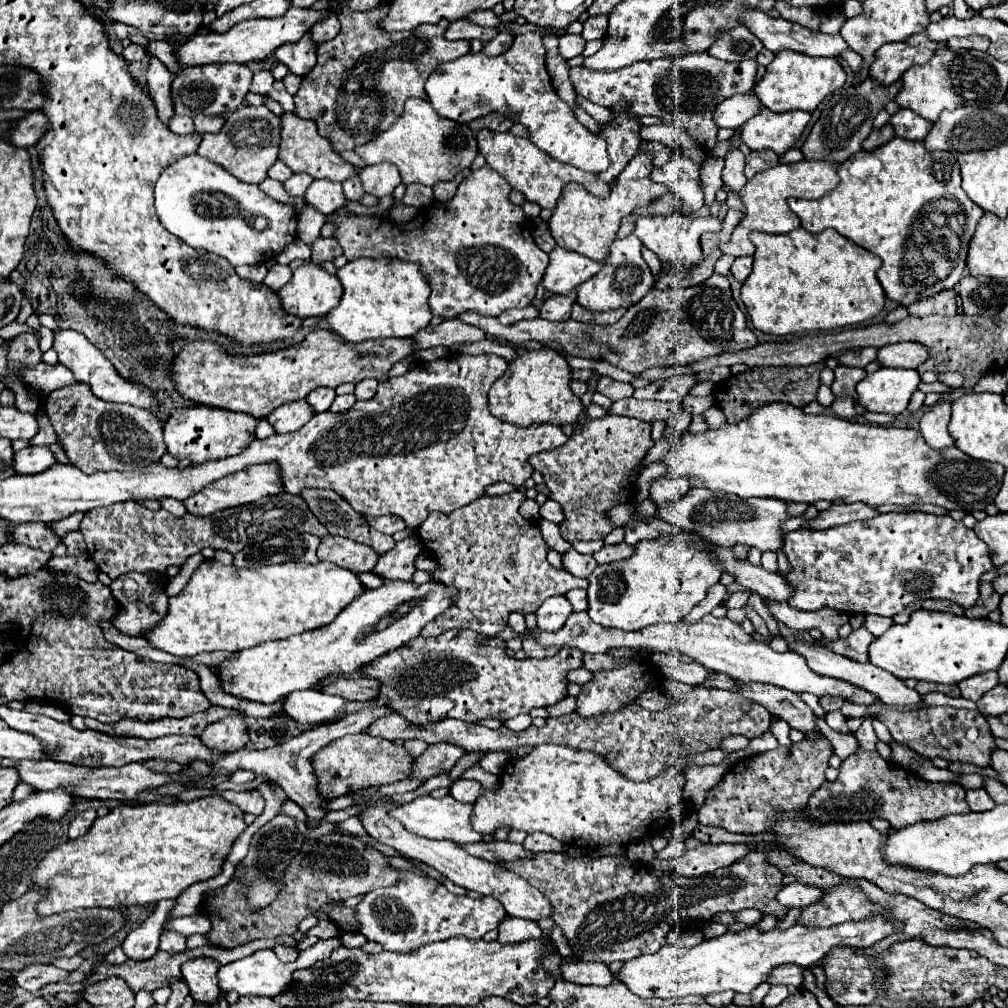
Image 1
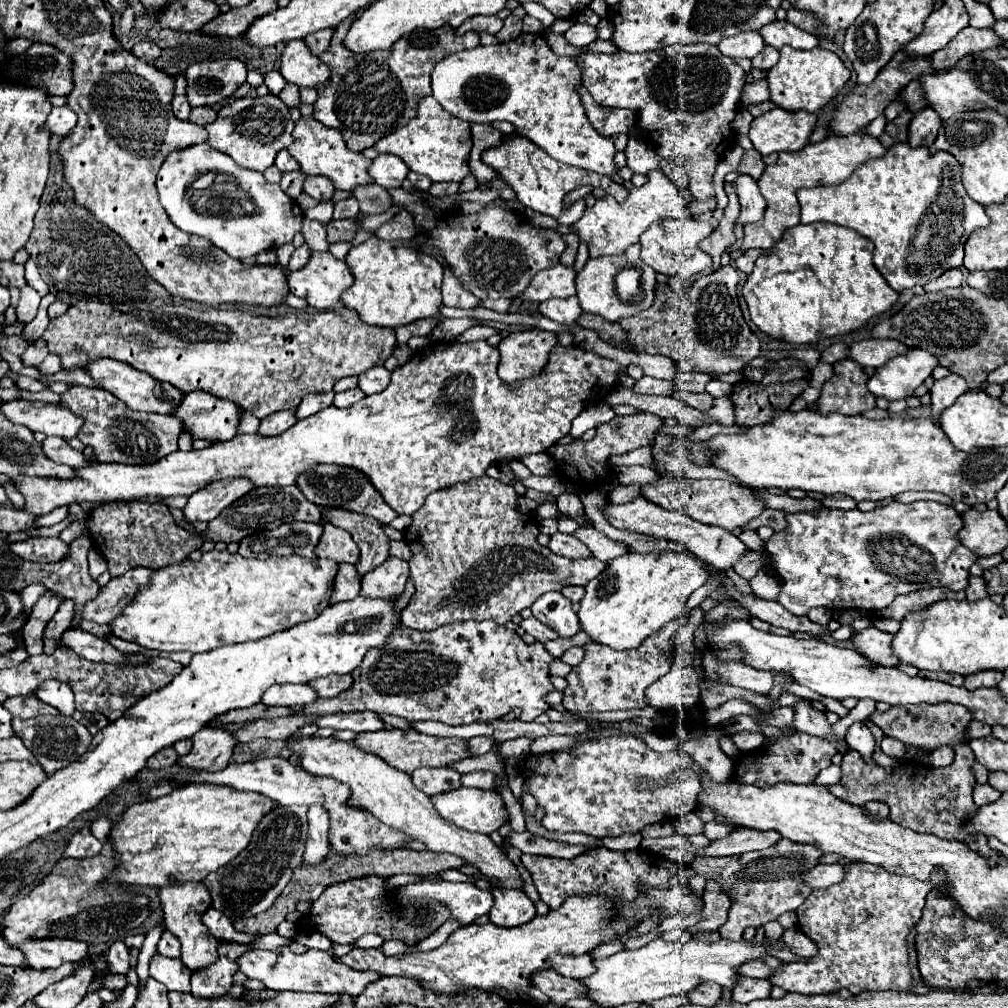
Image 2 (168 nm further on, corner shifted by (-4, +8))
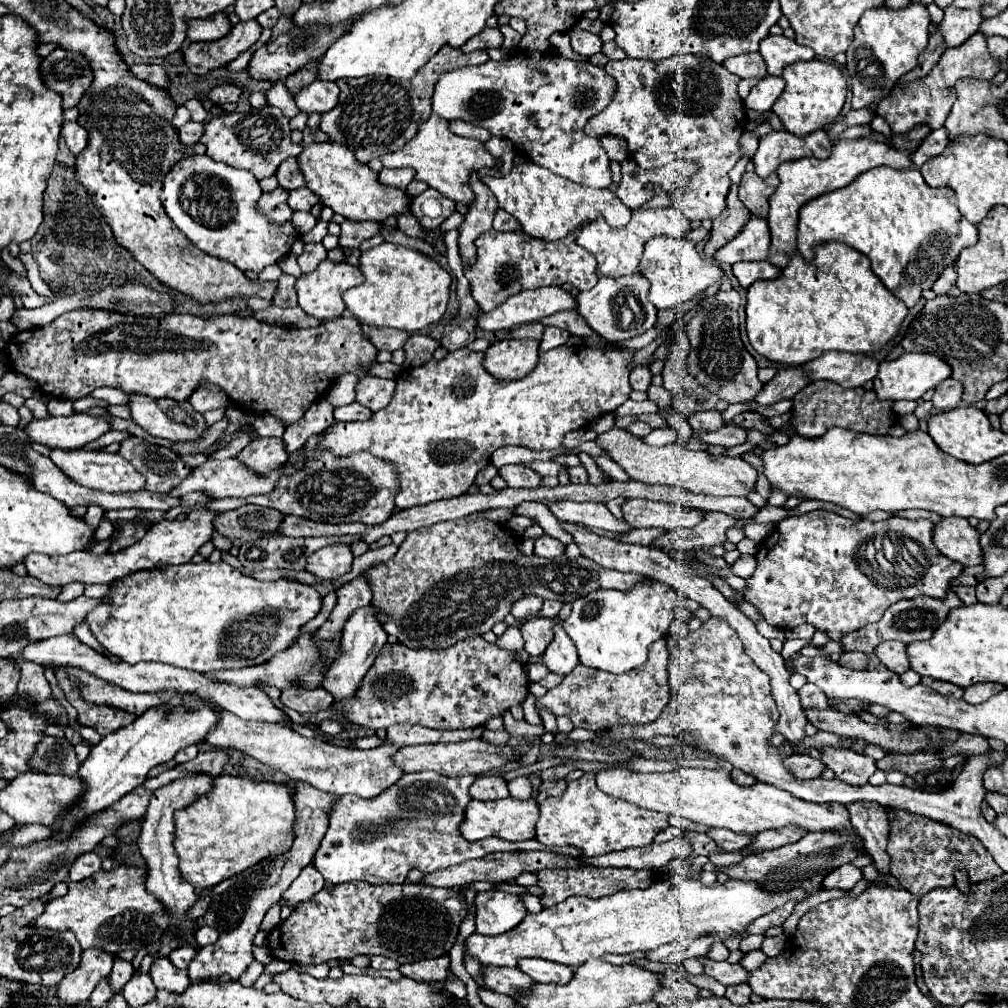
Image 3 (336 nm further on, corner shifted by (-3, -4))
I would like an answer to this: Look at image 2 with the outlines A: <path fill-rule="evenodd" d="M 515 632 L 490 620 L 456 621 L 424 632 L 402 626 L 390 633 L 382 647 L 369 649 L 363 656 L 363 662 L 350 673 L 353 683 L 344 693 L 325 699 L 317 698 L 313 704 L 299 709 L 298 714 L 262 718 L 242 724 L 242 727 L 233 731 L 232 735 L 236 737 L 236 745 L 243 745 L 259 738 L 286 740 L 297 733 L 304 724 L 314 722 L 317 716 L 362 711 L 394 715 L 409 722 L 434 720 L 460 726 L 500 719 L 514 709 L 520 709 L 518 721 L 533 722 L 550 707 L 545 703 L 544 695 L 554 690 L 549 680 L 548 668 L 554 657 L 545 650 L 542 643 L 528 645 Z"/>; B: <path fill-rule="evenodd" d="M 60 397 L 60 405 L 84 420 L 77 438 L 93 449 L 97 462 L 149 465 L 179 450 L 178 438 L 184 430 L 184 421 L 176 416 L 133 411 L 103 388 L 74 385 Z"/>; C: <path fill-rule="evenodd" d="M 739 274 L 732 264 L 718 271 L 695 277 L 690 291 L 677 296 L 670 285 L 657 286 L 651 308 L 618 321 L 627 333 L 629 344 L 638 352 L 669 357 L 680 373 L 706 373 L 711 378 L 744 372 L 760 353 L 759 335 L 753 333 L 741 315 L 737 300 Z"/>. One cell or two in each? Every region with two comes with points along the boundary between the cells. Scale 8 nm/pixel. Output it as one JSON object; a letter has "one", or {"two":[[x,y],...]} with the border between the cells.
{"A":"one","B":"one","C":"one"}

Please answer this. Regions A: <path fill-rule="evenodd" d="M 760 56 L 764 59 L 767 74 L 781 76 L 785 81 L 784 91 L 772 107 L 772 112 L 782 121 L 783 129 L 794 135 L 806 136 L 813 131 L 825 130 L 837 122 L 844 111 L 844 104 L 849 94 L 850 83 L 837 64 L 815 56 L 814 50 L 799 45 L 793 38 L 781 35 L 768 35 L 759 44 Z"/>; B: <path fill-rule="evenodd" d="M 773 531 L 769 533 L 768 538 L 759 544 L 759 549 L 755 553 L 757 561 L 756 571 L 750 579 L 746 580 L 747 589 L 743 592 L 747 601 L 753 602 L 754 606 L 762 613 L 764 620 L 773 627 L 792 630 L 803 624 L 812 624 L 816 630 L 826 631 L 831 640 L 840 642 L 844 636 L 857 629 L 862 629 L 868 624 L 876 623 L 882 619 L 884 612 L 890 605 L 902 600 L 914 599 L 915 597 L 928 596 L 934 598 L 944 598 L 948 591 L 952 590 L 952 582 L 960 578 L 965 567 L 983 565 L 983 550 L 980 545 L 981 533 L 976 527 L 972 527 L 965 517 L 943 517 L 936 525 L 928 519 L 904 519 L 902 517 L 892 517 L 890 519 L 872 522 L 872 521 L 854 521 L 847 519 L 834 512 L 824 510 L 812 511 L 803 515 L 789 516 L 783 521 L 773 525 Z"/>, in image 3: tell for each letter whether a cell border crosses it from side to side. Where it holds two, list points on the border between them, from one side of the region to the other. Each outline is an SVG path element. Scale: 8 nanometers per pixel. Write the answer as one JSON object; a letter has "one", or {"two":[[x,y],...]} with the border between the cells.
{"A":{"two":[[816,57],[809,60],[791,62],[782,70],[781,75]]},"B":{"two":[[935,525],[933,527],[932,539],[936,548],[964,567]]}}

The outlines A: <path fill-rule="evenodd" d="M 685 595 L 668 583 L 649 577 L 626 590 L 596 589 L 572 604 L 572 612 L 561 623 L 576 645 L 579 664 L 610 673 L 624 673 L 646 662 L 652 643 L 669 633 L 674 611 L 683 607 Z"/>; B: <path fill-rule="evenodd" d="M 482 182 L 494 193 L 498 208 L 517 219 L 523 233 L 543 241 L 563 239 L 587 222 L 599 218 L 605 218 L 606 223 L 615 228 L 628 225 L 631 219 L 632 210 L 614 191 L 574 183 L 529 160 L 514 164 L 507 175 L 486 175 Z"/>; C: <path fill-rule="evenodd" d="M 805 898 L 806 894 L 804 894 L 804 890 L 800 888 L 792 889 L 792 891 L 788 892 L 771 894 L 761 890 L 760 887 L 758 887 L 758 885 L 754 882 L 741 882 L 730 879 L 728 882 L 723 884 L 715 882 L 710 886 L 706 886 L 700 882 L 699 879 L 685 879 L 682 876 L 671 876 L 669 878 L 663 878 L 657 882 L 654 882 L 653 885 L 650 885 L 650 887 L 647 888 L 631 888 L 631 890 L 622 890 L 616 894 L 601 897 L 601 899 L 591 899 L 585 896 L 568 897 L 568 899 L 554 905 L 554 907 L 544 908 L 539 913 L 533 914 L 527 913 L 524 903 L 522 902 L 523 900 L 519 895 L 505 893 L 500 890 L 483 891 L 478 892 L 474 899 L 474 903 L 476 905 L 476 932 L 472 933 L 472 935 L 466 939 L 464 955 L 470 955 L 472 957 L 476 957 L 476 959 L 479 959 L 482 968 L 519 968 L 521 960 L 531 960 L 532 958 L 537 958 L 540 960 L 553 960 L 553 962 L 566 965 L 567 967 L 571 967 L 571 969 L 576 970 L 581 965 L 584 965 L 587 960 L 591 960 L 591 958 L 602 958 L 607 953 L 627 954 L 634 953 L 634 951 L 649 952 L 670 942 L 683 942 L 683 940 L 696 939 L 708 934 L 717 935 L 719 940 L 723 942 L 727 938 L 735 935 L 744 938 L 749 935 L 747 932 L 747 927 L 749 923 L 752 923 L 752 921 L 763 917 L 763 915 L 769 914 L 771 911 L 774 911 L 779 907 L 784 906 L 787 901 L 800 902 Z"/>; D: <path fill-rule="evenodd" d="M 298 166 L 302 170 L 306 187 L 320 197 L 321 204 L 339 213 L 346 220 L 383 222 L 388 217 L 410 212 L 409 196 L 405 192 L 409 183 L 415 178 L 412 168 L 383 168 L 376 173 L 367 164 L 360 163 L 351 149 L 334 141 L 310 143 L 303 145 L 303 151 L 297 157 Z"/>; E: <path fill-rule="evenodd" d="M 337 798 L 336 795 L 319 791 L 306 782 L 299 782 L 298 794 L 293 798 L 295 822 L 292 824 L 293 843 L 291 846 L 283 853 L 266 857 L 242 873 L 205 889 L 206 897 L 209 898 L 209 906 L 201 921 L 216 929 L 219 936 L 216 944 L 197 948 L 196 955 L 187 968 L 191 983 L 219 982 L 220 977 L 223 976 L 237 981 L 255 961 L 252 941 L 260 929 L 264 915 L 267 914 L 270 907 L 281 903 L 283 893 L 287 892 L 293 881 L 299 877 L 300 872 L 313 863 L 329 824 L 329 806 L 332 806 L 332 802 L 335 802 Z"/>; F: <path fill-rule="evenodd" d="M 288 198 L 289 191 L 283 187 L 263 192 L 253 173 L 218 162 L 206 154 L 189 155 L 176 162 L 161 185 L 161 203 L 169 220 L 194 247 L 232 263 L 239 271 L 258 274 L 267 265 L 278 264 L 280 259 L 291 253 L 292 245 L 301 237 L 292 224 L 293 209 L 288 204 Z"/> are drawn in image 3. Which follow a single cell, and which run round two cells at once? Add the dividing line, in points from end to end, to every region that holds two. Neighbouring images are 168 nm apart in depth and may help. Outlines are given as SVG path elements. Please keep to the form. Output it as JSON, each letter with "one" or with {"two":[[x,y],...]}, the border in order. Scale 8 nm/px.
{"A":"one","B":"one","C":{"two":[[527,913],[519,924],[510,931],[491,935],[476,932]]},"D":{"two":[[378,173],[377,178],[381,182],[404,191]]},"E":"one","F":{"two":[[263,192],[259,196],[258,208],[275,223],[290,220]]}}

